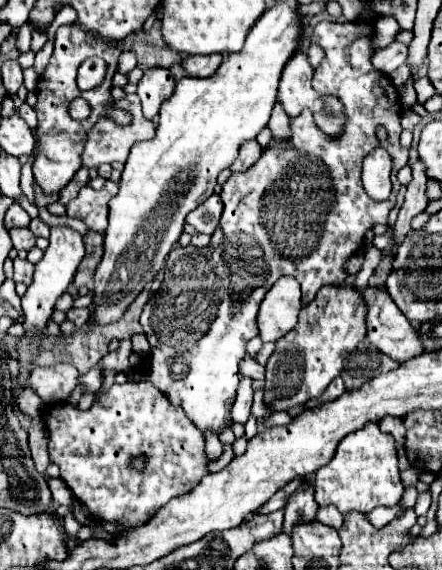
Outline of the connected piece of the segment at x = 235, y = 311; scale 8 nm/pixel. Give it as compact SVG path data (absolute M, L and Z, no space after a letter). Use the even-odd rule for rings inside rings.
M320 22L312 30L312 40L318 42L326 58L316 68L312 87L322 94L336 94L342 102L346 102L346 130L336 138L324 136L314 120L310 110L302 110L300 118L290 118L292 136L286 140L270 138L268 146L264 148L262 156L250 170L232 174L222 186L222 218L218 230L214 230L212 240L206 248L174 248L164 266L164 280L156 294L148 298L144 304L140 326L150 342L148 366L142 368L142 380L150 380L160 392L168 396L168 400L184 410L184 414L194 422L194 426L202 432L220 434L228 426L232 426L230 406L234 404L234 394L238 390L240 378L240 362L246 356L246 342L258 336L256 316L258 306L266 292L280 276L294 276L302 286L304 302L312 302L316 292L326 284L344 284L348 278L346 262L348 258L358 252L364 244L364 234L374 224L386 224L388 214L396 204L396 194L400 182L396 178L398 170L408 164L408 150L400 148L400 98L390 82L390 78L378 70L374 70L370 56L374 48L370 44L372 26L370 22ZM382 124L388 130L388 138L384 144L376 140L376 126ZM382 146L390 152L392 158L392 194L386 202L374 202L362 188L362 160L374 150ZM264 224L282 224L282 248L274 248L268 230ZM202 320L210 320L206 332L200 328Z

